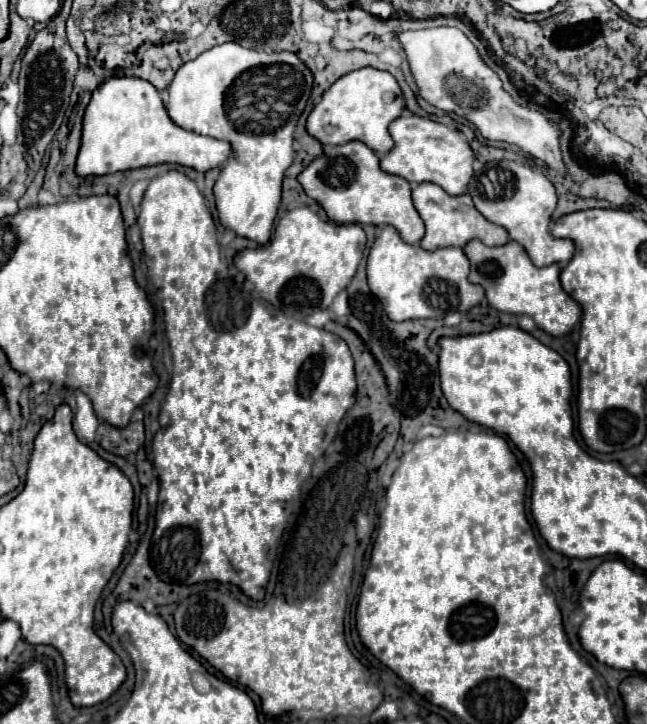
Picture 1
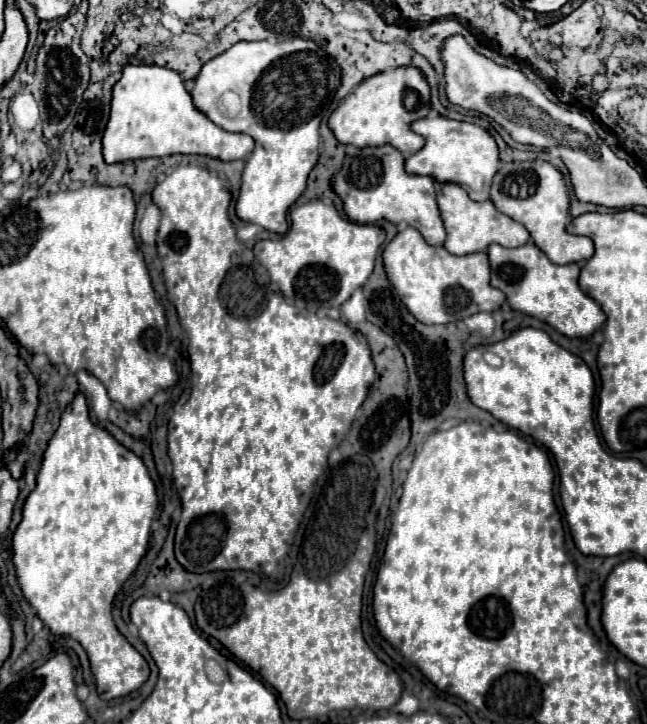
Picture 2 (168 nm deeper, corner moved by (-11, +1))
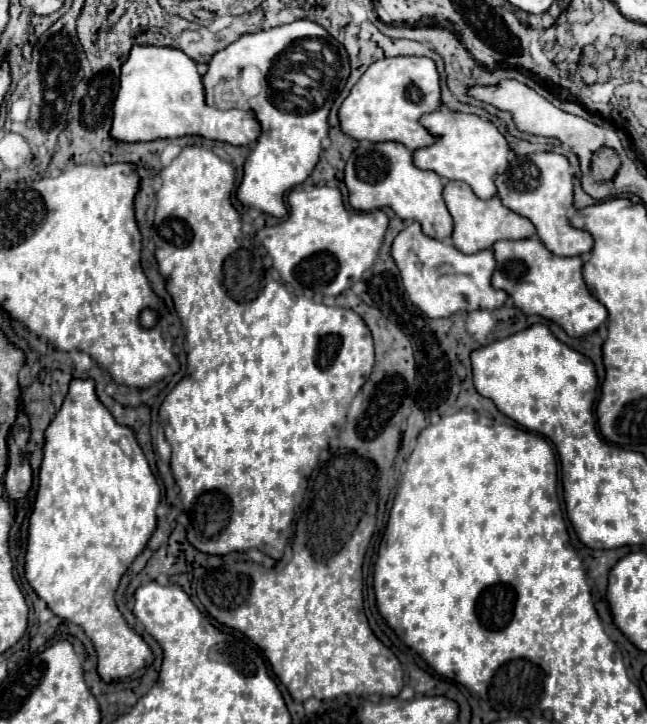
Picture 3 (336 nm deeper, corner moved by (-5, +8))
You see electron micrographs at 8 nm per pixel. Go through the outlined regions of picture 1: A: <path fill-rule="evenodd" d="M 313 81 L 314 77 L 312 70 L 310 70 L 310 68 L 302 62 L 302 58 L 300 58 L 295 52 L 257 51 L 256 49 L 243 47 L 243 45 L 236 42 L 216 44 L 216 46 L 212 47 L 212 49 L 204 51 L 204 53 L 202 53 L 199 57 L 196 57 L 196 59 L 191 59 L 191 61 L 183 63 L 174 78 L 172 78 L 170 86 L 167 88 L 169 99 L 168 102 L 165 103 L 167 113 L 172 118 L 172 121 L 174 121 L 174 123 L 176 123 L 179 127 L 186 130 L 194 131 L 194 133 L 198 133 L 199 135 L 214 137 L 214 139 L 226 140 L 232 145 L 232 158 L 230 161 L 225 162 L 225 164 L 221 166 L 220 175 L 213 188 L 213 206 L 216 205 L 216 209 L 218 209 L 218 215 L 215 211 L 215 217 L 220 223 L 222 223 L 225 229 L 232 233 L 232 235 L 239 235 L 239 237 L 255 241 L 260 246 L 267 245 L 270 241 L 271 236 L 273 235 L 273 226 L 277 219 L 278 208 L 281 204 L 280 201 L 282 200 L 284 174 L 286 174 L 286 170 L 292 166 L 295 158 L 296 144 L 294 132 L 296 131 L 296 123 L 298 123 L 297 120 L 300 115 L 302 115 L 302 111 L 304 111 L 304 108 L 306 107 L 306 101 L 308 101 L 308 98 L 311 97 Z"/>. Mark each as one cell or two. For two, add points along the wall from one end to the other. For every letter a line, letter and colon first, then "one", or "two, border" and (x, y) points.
A: one

